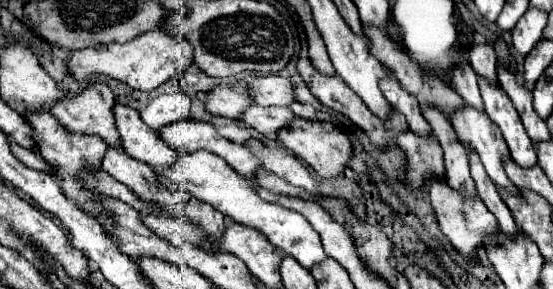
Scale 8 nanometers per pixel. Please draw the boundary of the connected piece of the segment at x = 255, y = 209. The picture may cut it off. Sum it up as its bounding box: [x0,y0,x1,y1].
[155,152,325,268]

